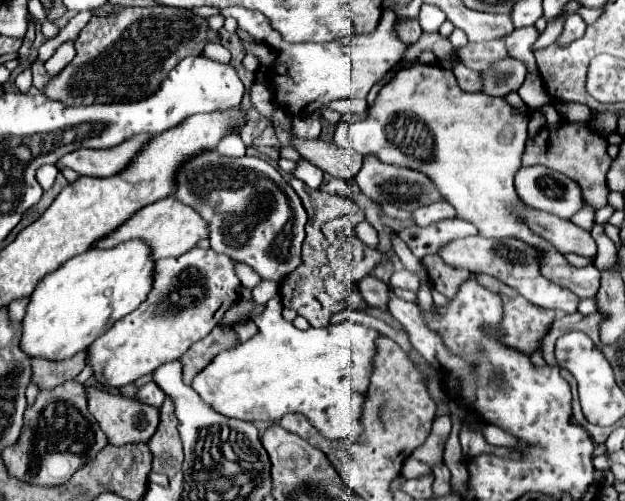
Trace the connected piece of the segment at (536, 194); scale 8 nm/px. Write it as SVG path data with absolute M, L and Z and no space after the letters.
M545 165L521 167L515 177L517 195L525 205L571 219L583 205L583 191L571 177Z

